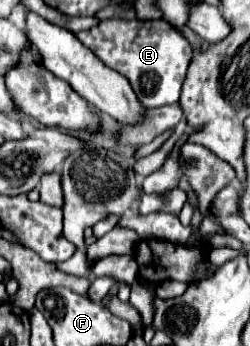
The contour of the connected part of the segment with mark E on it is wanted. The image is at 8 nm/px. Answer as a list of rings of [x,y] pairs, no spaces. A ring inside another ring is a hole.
[[[106,19],[88,31],[76,33],[76,37],[90,51],[94,51],[94,55],[104,65],[116,69],[130,81],[134,93],[138,95],[138,101],[144,107],[162,107],[178,101],[188,61],[192,57],[192,47],[170,23],[162,19],[158,21]]]

